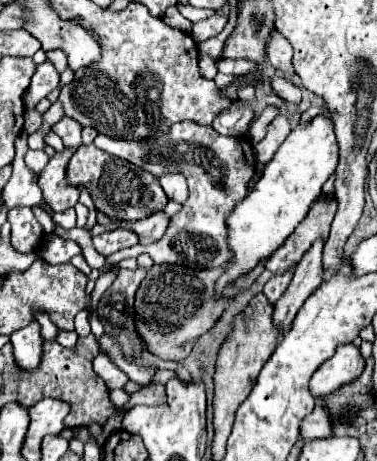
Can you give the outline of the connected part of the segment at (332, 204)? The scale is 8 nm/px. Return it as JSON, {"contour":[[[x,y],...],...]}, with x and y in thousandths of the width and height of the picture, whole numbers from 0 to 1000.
{"contour":[[[889,430],[833,438],[809,475],[708,568],[708,586],[724,594],[751,594],[767,577],[788,573],[798,555],[836,521],[867,521],[875,490],[894,456]]]}

